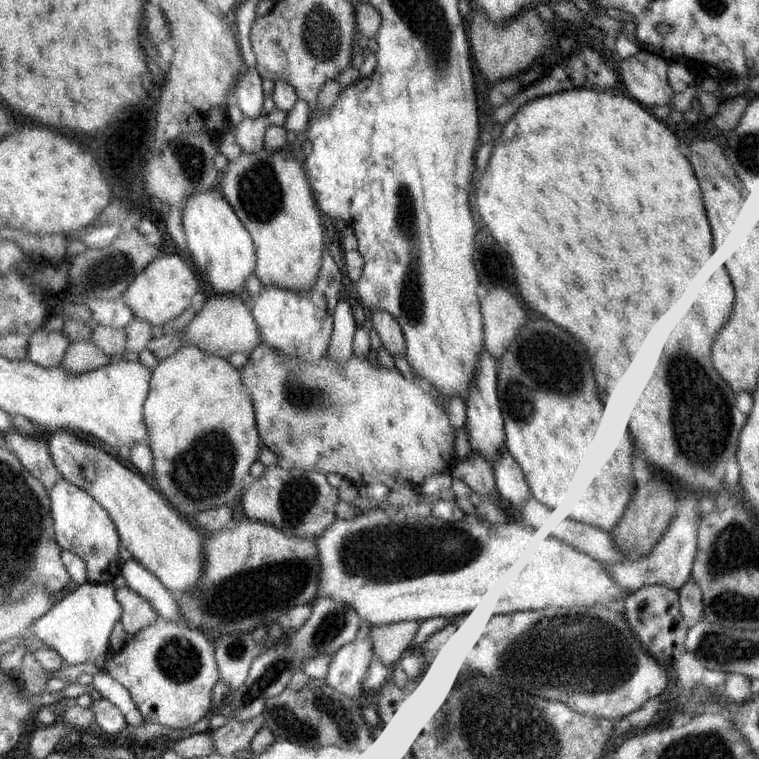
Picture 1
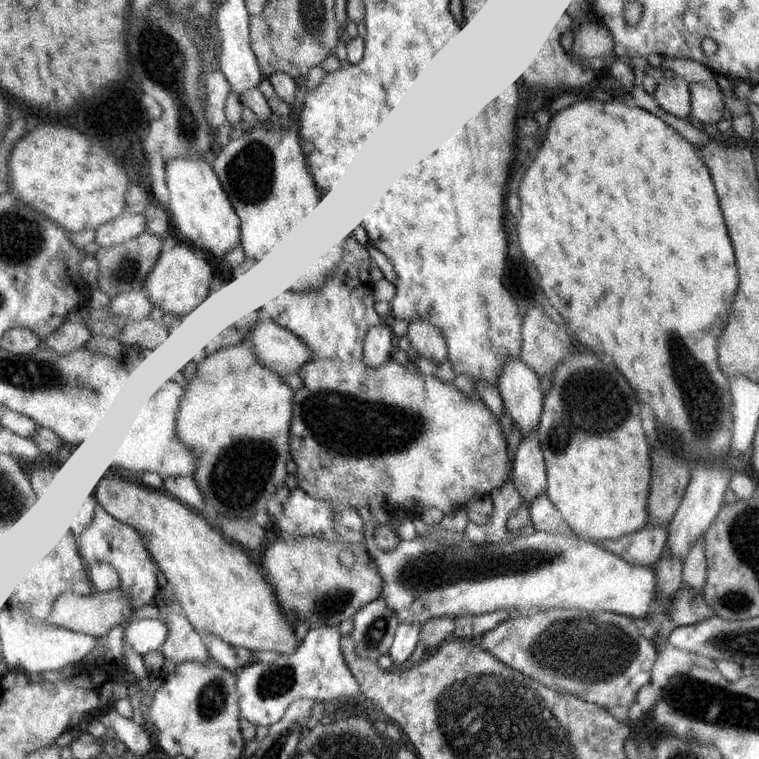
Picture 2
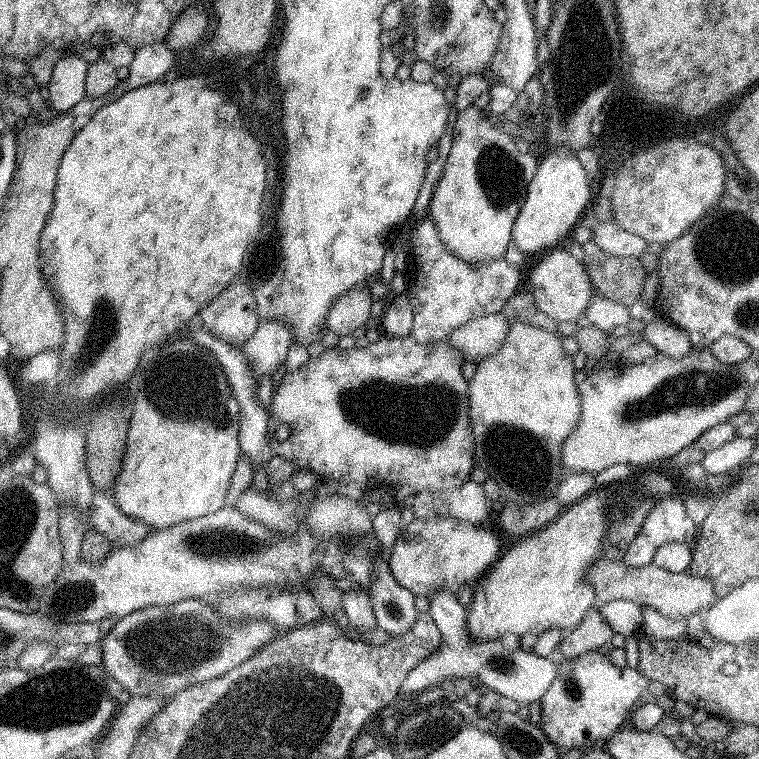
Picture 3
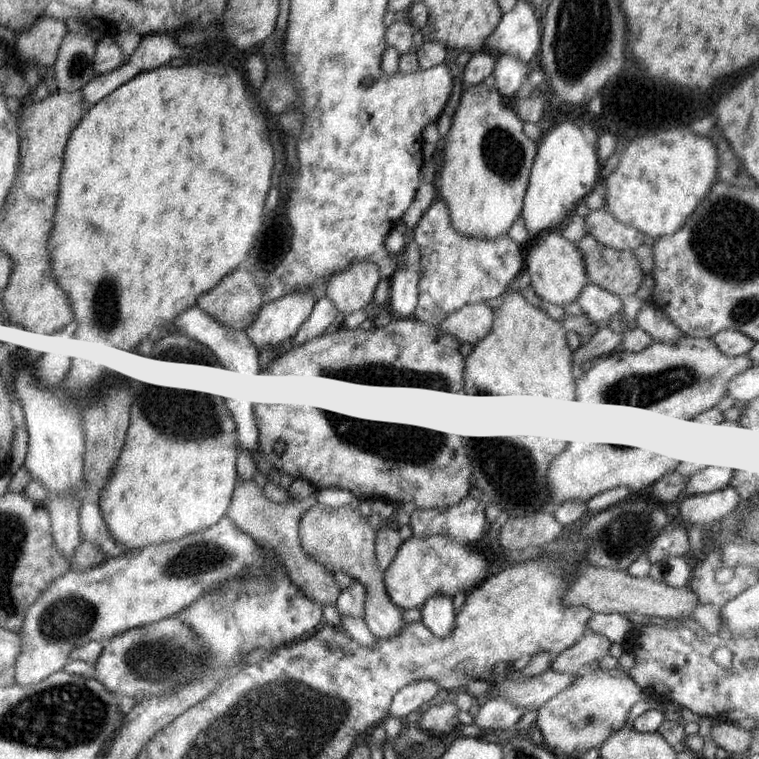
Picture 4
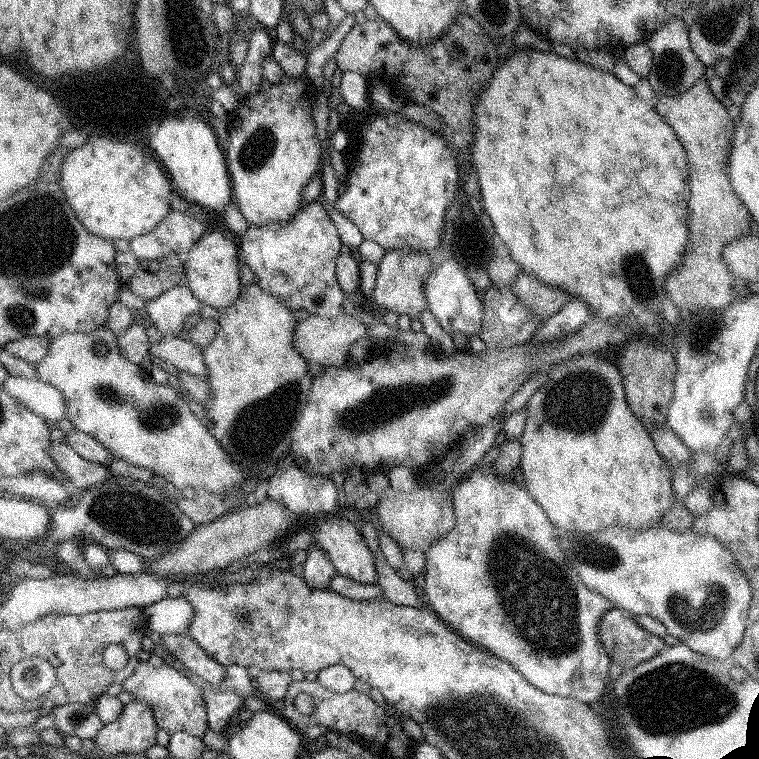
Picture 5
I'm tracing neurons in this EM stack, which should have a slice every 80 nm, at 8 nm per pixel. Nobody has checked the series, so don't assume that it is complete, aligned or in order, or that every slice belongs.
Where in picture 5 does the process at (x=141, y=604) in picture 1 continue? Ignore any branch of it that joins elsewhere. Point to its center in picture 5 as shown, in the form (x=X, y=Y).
(x=186, y=650)

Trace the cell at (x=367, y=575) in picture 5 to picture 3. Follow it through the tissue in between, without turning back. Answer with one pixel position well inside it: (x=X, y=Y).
(x=442, y=553)

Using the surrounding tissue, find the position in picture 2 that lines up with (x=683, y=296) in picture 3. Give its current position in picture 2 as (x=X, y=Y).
(x=64, y=286)

